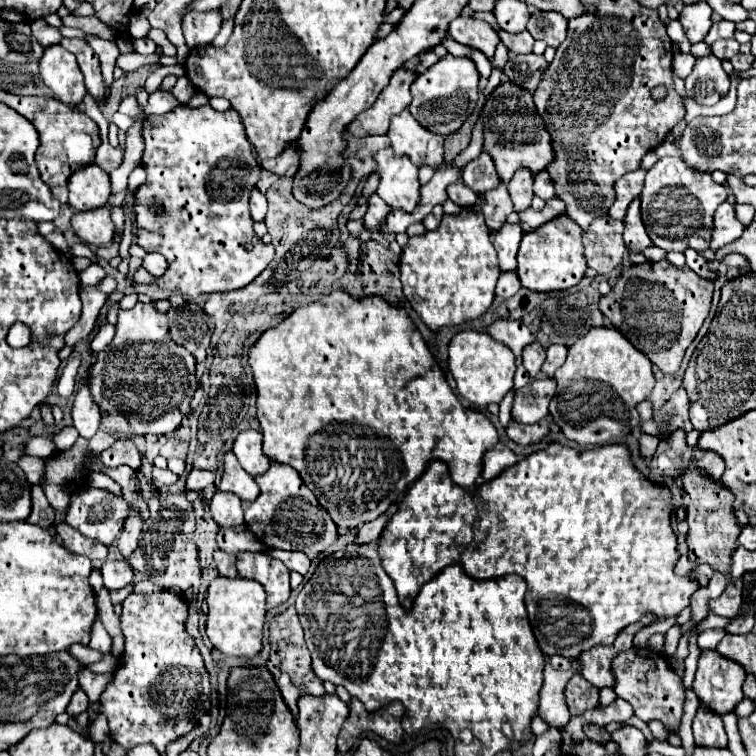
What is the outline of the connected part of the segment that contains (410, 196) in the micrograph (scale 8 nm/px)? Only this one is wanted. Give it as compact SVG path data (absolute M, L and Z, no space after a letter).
M393 148L379 150L375 162L381 168L381 182L377 194L393 208L403 212L413 212L419 204L419 180L417 168L411 158L397 156Z

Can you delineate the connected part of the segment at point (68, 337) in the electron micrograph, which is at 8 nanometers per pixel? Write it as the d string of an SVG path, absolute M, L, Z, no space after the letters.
M81 286L79 296L82 302L81 316L77 326L73 326L69 330L69 334L65 334L65 344L67 346L79 344L91 334L99 316L99 310L103 308L103 304L107 300L107 294L101 292L95 286Z

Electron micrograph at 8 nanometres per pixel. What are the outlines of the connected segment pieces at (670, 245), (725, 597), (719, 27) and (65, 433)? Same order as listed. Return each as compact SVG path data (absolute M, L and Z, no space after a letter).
M659 158L657 164L645 176L645 188L641 194L641 218L655 246L667 252L685 252L687 248L701 252L709 248L711 234L713 234L713 214L717 206L727 200L727 196L729 196L729 188L715 184L711 174L703 174L689 168L681 158Z
M733 578L725 592L715 598L715 600L709 600L707 606L709 606L709 612L711 614L717 614L717 616L725 616L725 618L733 618L739 614L739 606L741 606L741 600L743 600L743 578Z
M721 20L721 22L717 22L717 24L711 26L709 34L715 34L715 36L707 36L705 38L707 44L713 44L715 40L721 40L721 38L733 38L735 36L735 24L727 22L727 20Z
M63 428L59 434L55 434L53 442L55 442L57 450L69 450L77 438L79 438L79 432L75 428Z

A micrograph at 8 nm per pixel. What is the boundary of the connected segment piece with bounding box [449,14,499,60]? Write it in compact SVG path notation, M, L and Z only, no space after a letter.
M461 14L461 18L455 18L449 26L449 34L453 40L481 50L489 60L493 60L495 48L499 44L497 32L485 22L485 20L475 20L471 16Z

